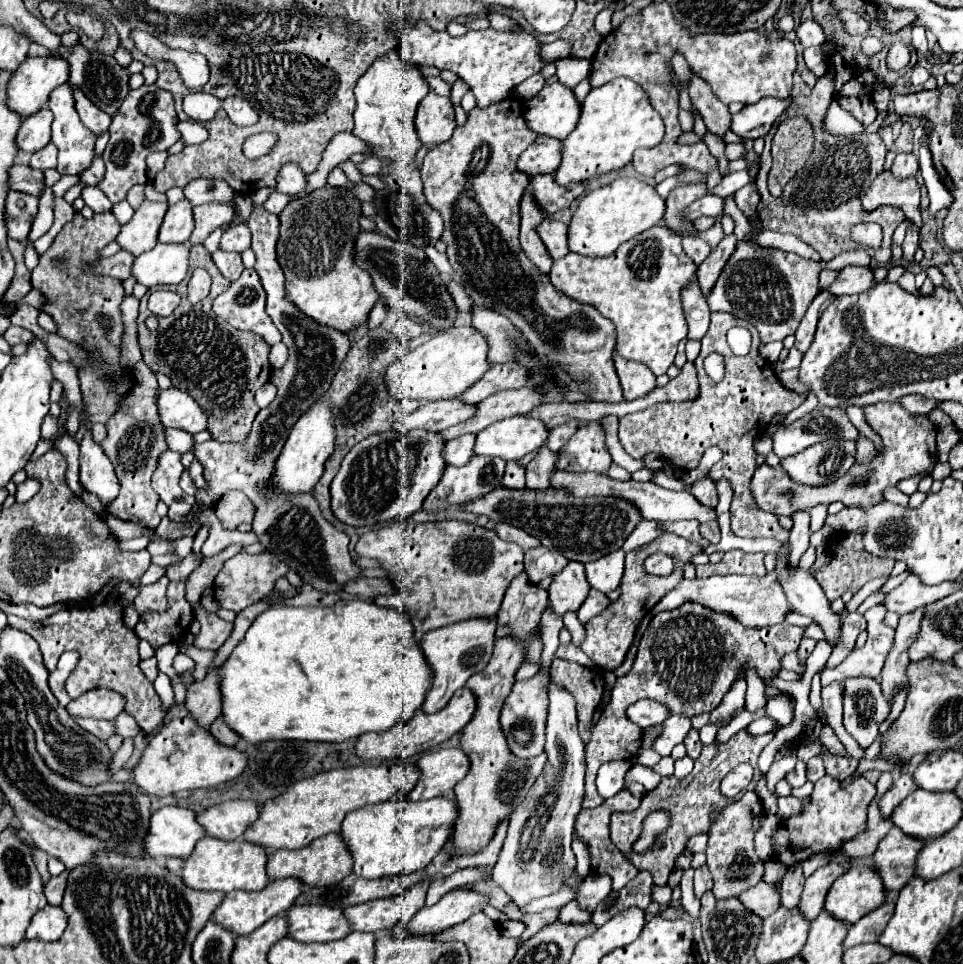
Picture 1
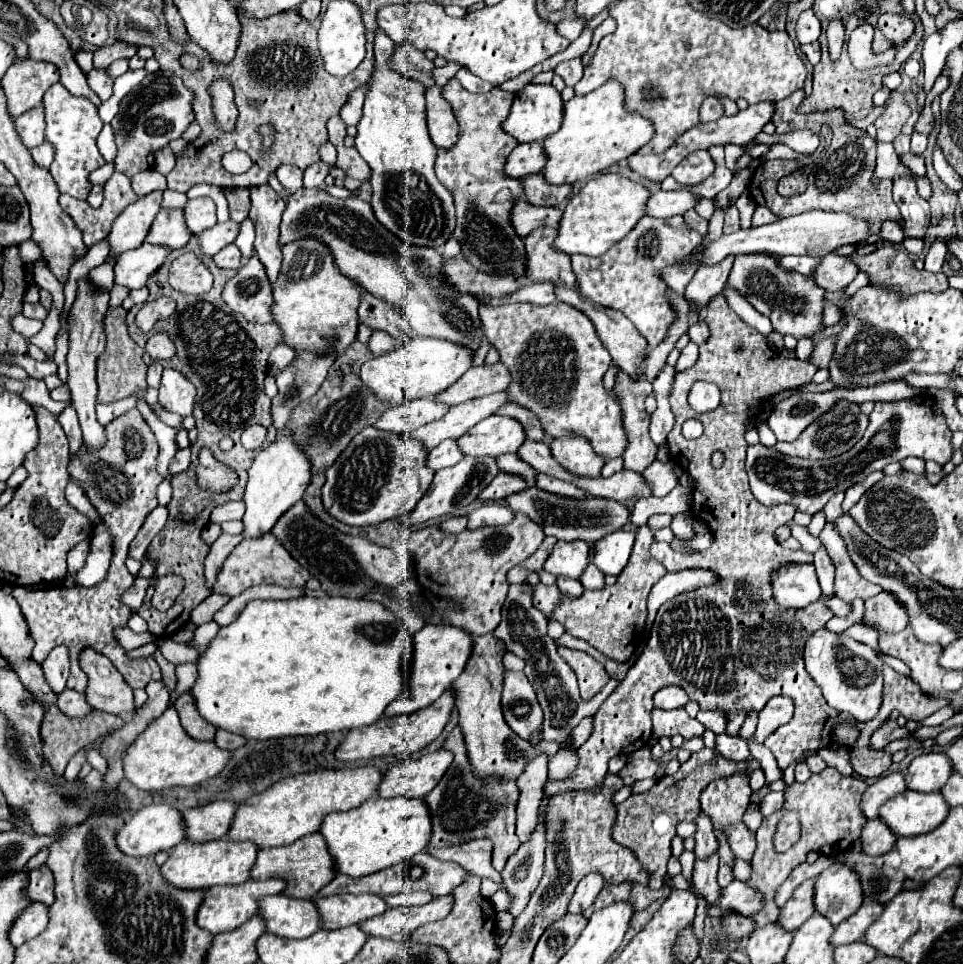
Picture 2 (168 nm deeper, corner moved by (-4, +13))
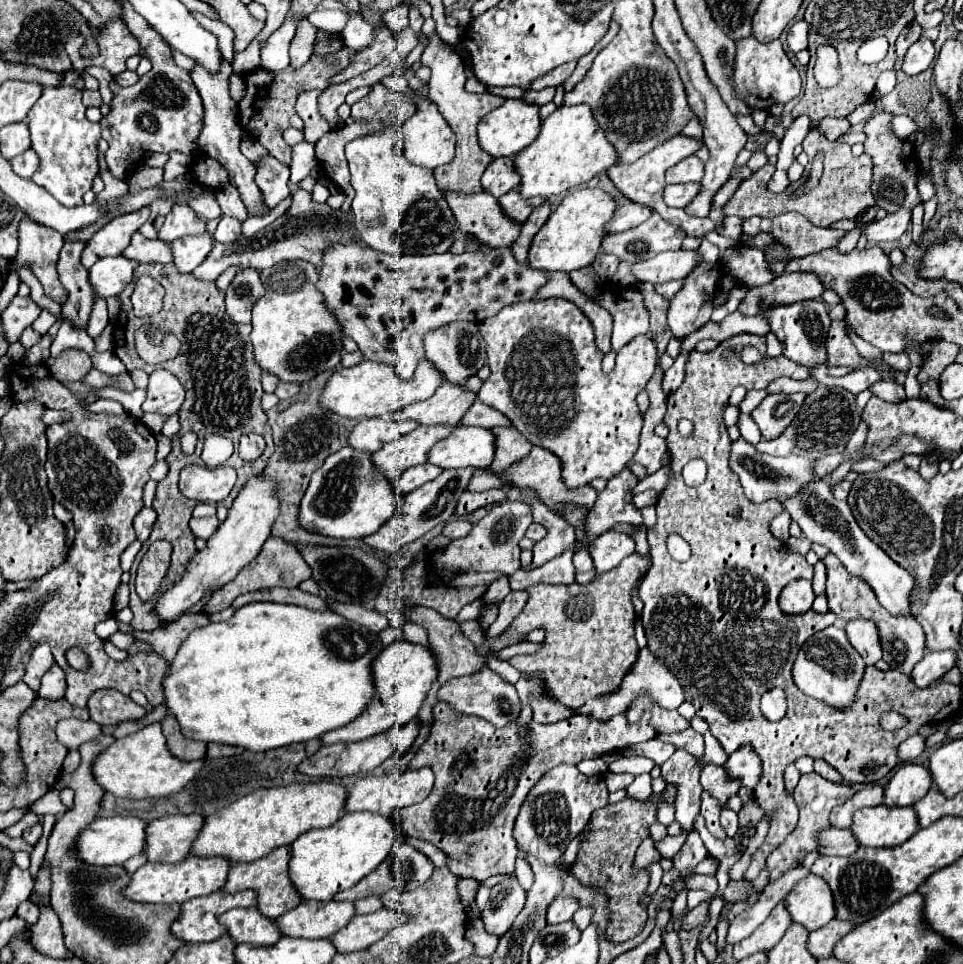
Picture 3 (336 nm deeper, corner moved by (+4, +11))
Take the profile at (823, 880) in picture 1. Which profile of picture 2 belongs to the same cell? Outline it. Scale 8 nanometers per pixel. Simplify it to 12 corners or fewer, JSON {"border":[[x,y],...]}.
{"border":[[804,881],[780,909],[794,931],[814,913],[814,881]]}

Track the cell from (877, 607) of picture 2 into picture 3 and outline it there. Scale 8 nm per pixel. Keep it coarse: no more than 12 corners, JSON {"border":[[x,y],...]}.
{"border":[[850,621],[846,637],[866,665],[882,659],[876,625]]}

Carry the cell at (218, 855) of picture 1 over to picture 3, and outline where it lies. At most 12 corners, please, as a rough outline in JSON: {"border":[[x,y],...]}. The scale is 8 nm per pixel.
{"border":[[228,861],[142,865],[122,895],[184,903],[218,891]]}

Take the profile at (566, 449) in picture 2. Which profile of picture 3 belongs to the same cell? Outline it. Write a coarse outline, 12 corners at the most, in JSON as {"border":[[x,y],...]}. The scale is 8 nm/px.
{"border":[[532,447],[500,479],[534,491],[560,517],[564,503],[592,509],[590,485],[566,489],[560,461]]}

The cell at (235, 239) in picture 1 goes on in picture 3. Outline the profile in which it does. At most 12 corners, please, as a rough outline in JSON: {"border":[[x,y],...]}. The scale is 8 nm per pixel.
{"border":[[182,237],[172,245],[180,273],[192,273],[212,249],[212,237]]}

